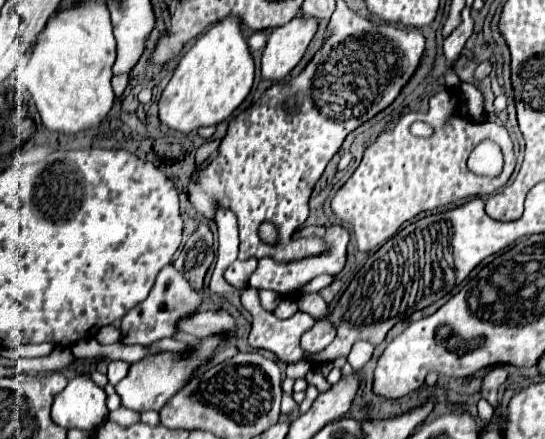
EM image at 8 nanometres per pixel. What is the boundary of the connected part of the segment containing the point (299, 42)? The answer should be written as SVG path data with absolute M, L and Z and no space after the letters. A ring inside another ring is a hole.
M296 17L280 27L274 27L262 53L262 79L282 81L302 59L316 29L318 21L306 17Z

